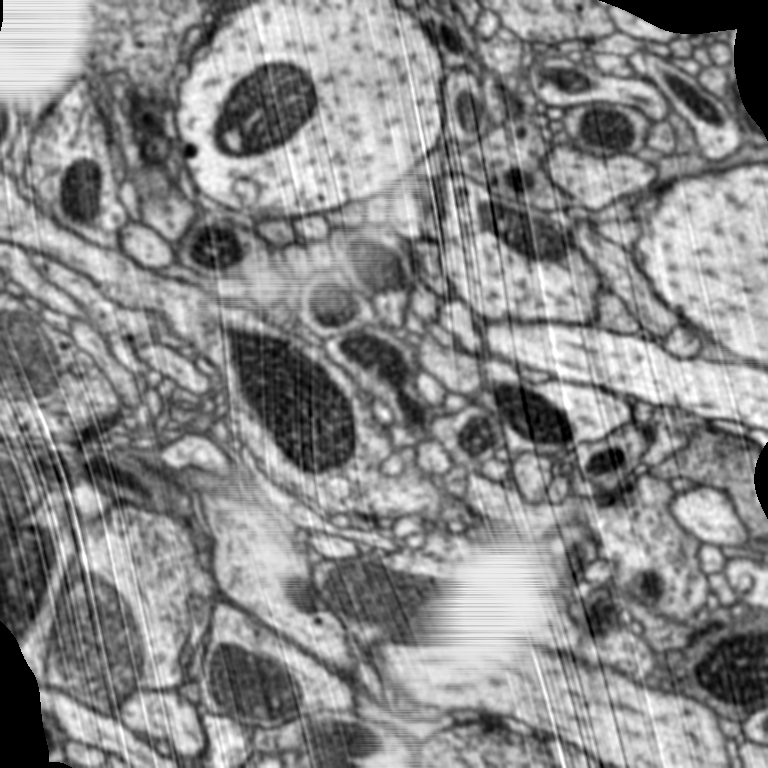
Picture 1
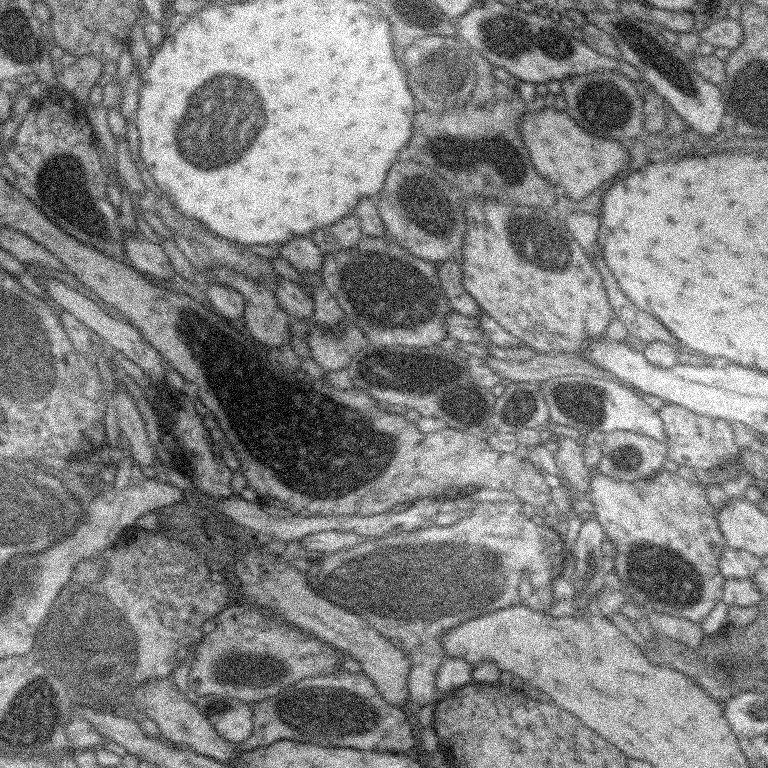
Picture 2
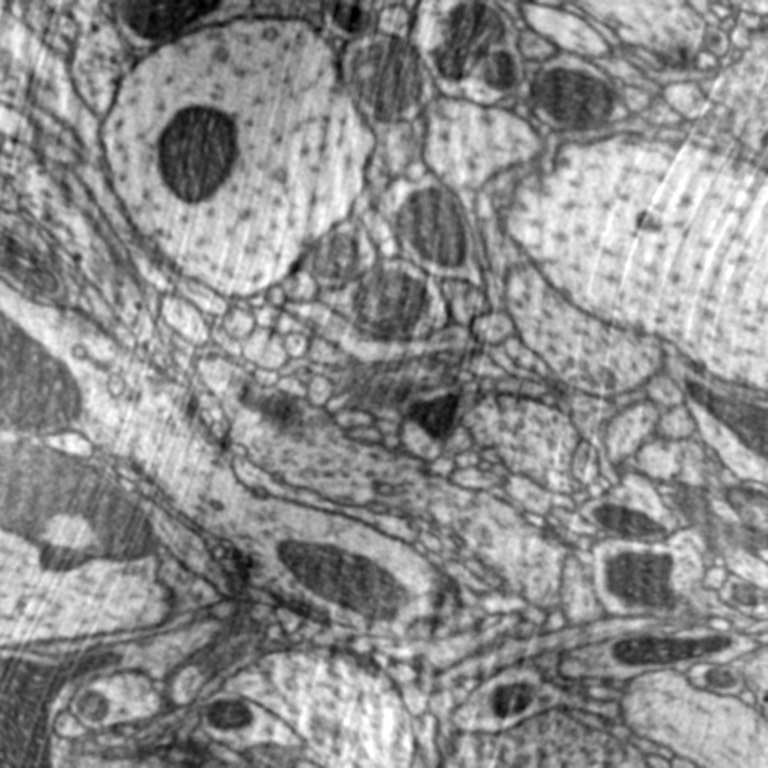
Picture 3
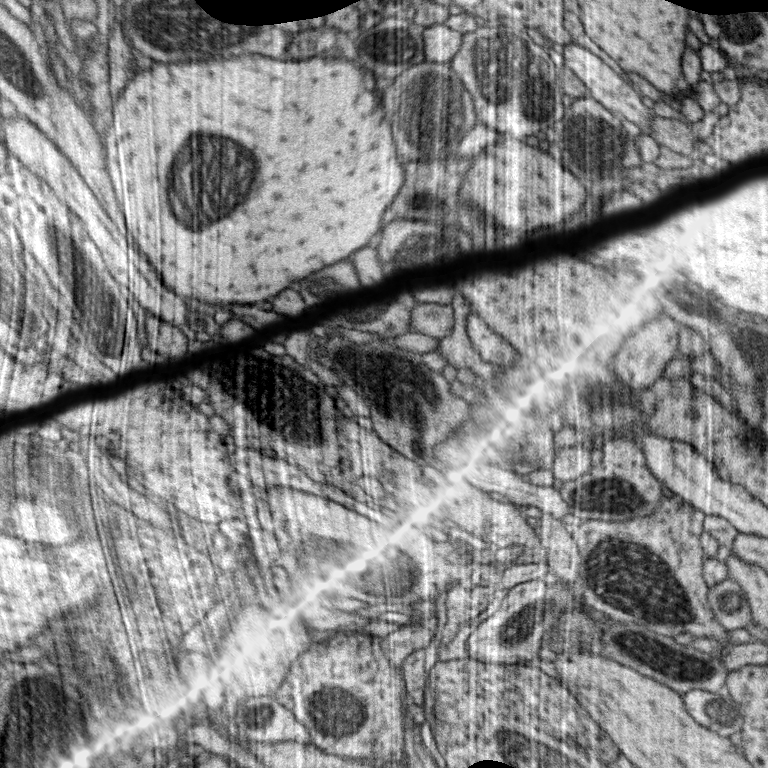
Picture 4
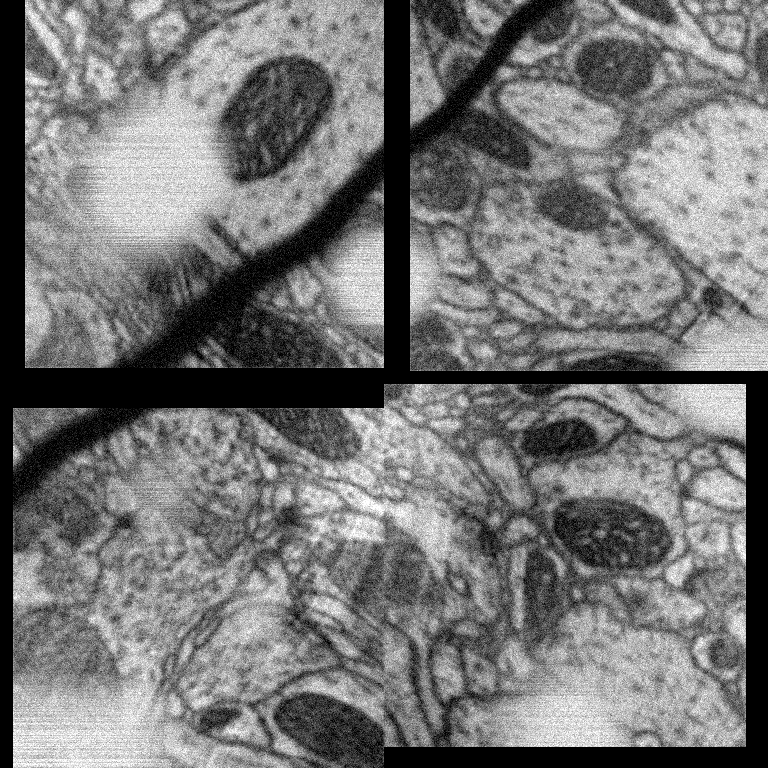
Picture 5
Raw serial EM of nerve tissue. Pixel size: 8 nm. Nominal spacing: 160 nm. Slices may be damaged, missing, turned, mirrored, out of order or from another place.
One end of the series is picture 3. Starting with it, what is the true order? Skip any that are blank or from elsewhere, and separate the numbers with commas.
3, 4, 5, 2, 1

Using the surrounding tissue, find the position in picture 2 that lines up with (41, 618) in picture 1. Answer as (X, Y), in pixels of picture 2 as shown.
(34, 613)

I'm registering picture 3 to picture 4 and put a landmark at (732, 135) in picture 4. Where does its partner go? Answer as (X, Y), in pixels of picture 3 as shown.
(737, 89)

